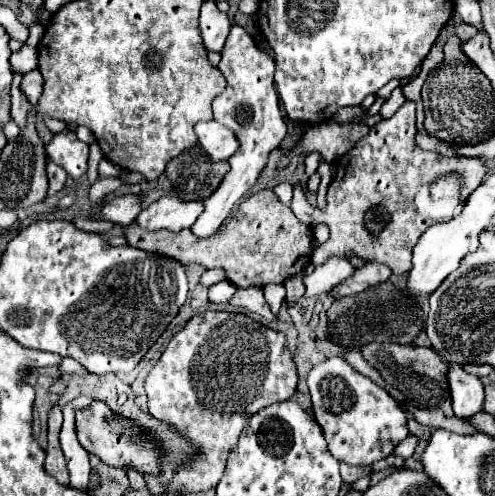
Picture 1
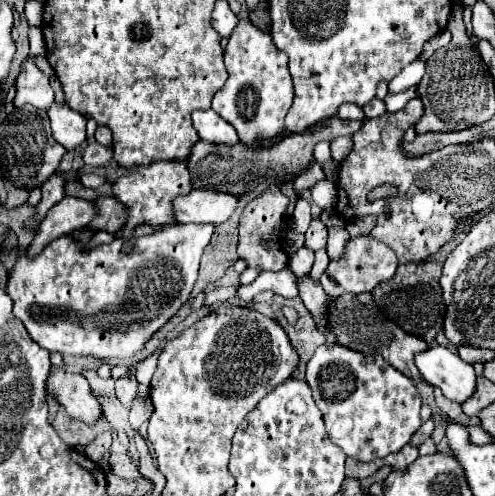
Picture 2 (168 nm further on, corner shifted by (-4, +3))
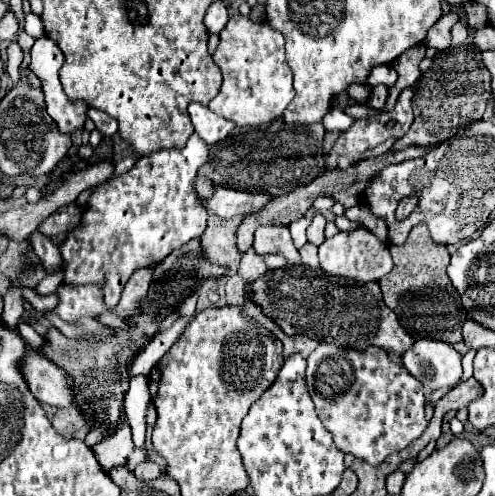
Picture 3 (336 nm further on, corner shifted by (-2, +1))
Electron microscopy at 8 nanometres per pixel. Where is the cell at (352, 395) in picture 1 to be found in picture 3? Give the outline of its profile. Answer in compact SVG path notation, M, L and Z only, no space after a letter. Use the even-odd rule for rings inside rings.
M321 343L307 357L307 389L335 445L371 465L405 449L427 429L423 383L389 359L381 347L361 353Z

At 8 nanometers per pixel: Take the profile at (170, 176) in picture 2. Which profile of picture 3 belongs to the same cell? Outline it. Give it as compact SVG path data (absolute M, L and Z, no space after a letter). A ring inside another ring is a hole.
M191 135L183 149L163 149L157 153L153 151L151 155L137 159L137 163L125 175L119 175L113 181L99 185L87 201L89 209L83 215L83 225L61 243L61 255L65 261L65 283L101 283L105 277L105 303L107 307L115 307L123 285L135 269L145 267L151 261L161 261L171 251L199 237L205 231L207 213L203 207L197 205L195 177L197 169L207 161L207 155L209 147L197 135Z

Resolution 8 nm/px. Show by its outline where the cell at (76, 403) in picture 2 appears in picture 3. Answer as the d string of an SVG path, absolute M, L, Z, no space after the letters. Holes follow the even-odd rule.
M31 351L27 355L27 359L23 361L23 373L31 393L39 403L47 403L53 407L75 405L73 377L41 353Z

